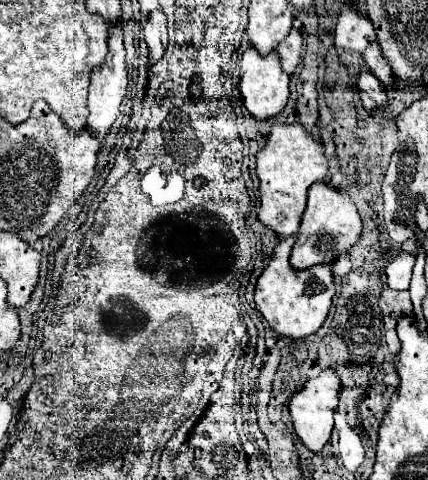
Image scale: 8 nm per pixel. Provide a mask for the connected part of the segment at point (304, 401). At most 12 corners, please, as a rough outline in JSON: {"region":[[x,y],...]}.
{"region":[[326,369],[290,401],[300,441],[320,453],[334,429],[340,379]]}

